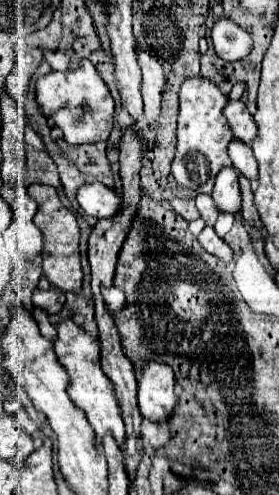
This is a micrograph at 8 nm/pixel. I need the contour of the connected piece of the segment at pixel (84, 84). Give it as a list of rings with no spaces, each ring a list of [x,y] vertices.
[[[88,59],[80,61],[76,69],[52,71],[50,75],[40,77],[36,83],[36,99],[42,113],[64,131],[64,139],[70,145],[98,143],[110,137],[114,123],[114,99],[96,67]]]

